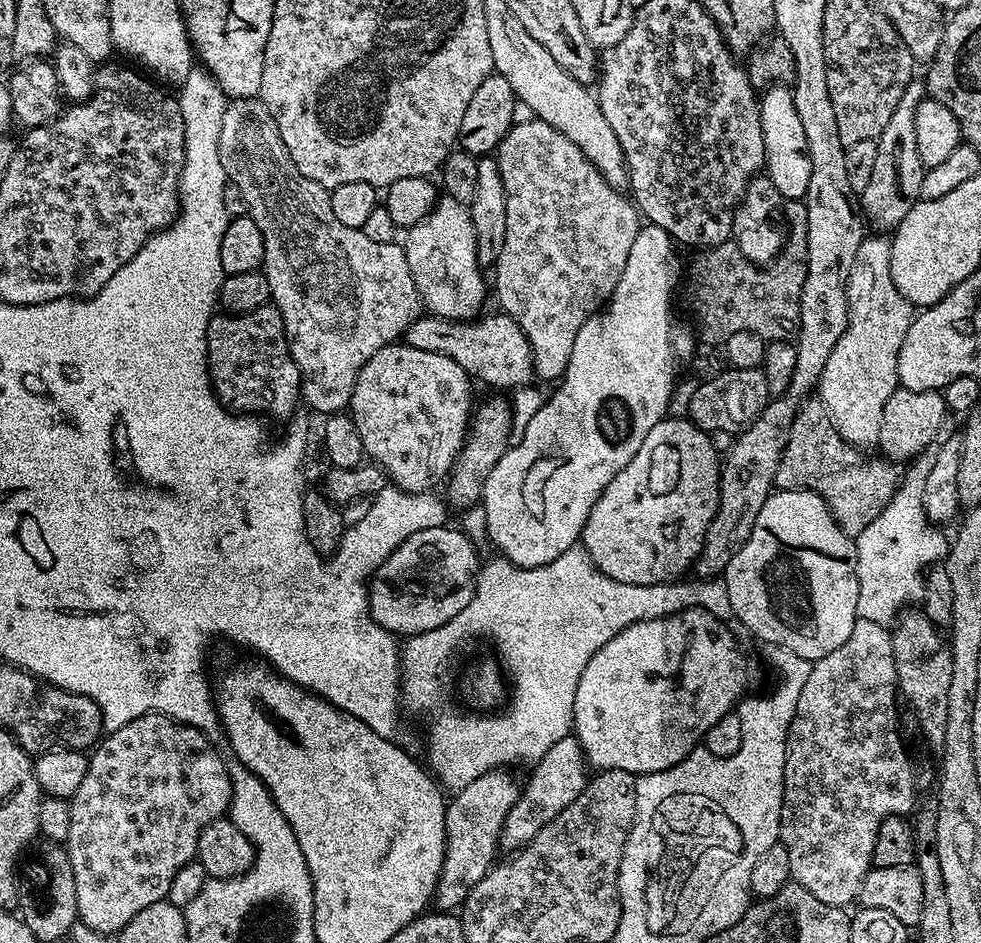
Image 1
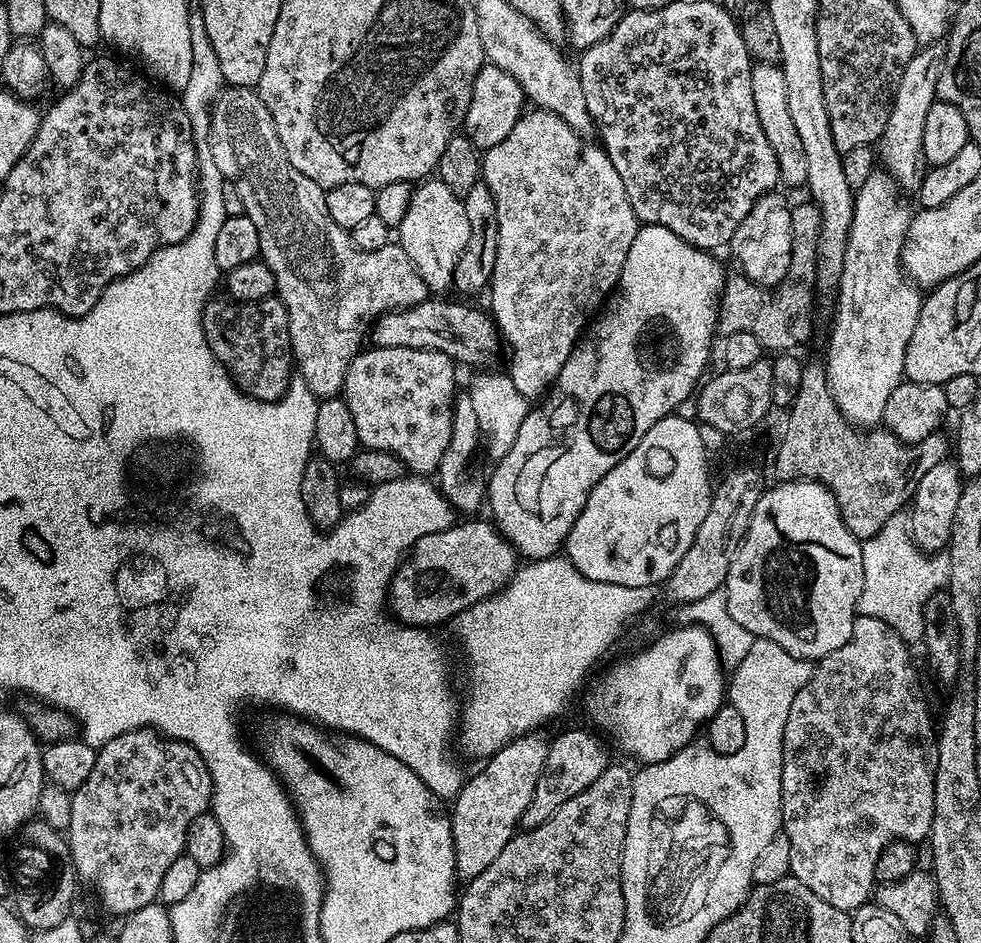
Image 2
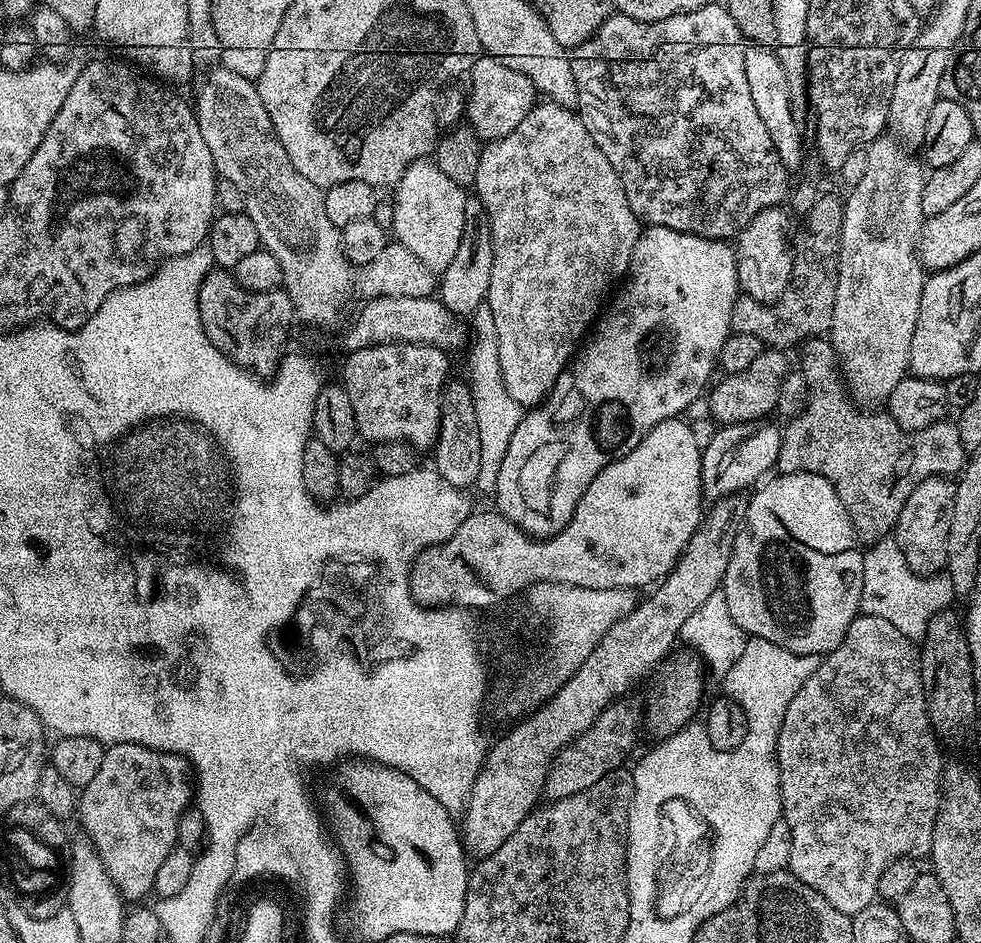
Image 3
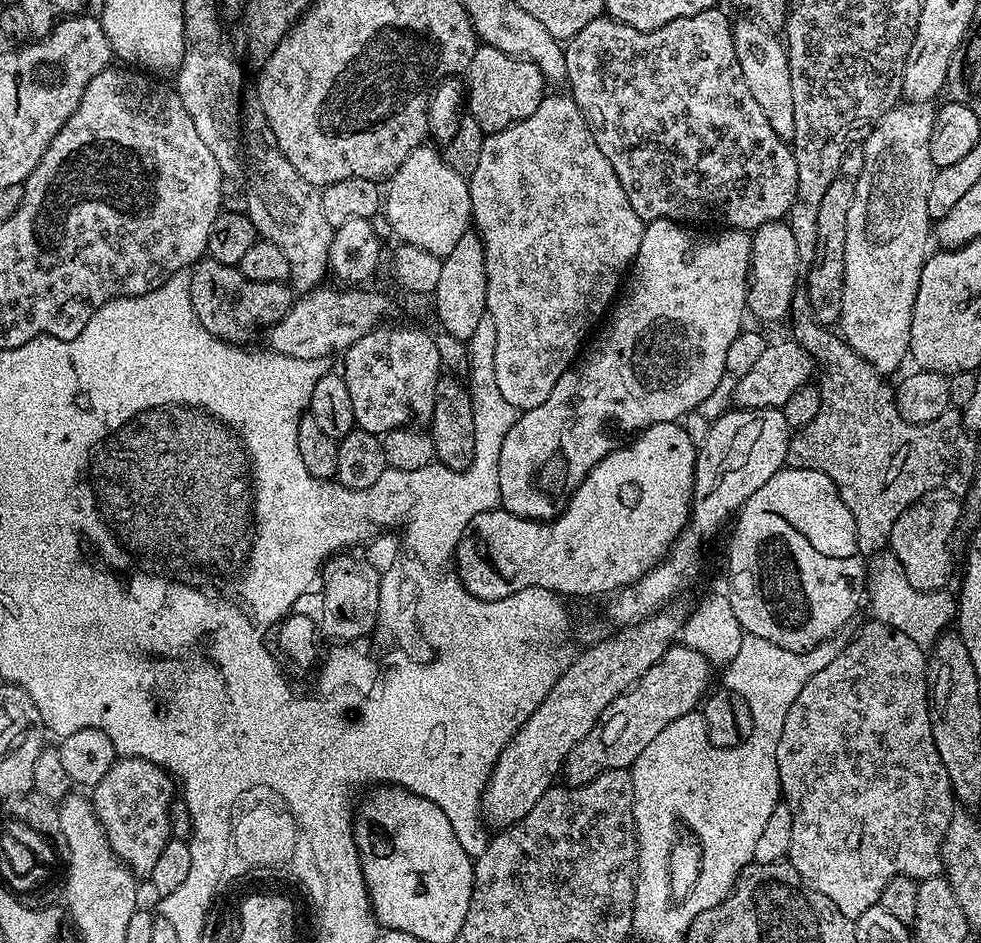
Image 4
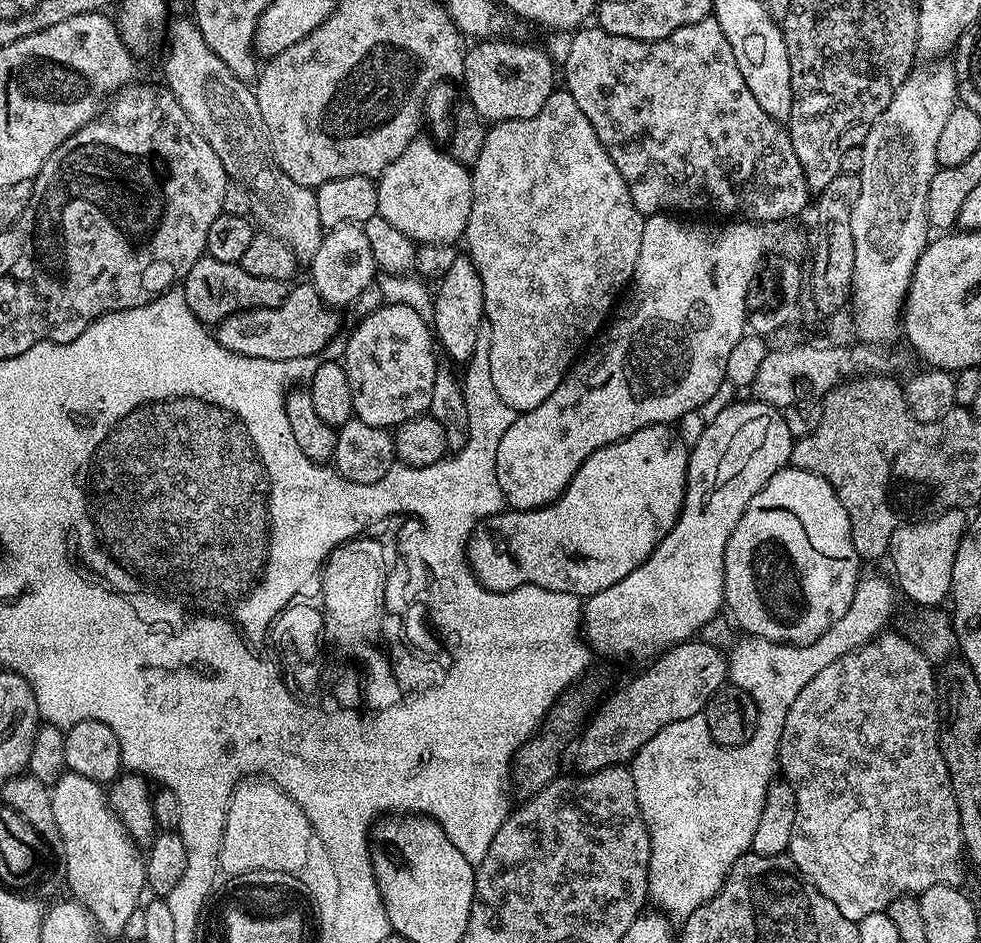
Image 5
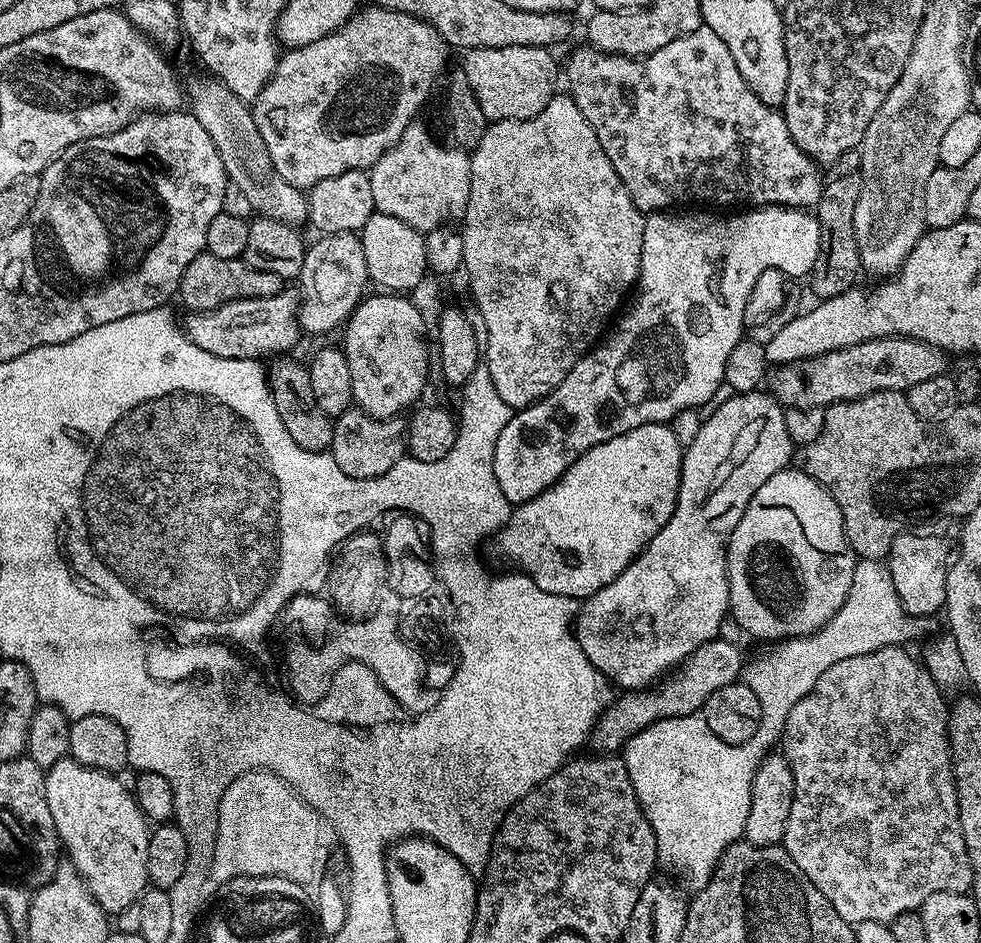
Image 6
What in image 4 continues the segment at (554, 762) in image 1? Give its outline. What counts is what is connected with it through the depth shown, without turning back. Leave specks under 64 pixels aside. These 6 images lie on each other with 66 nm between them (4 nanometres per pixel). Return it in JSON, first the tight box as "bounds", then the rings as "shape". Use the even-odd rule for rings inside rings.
{"bounds":[566,642,713,786],"shape":[[[683,642],[673,644],[658,662],[654,662],[654,666],[650,666],[650,670],[646,670],[638,683],[631,684],[618,698],[614,698],[614,702],[610,702],[610,706],[606,706],[606,710],[602,710],[598,722],[594,722],[594,730],[590,730],[590,734],[586,734],[586,738],[582,738],[582,742],[578,742],[574,750],[570,750],[566,765],[567,783],[571,786],[582,786],[586,782],[594,782],[594,778],[598,778],[598,774],[606,770],[631,769],[638,754],[642,754],[642,750],[646,750],[646,746],[650,746],[650,742],[654,742],[654,738],[658,738],[658,734],[662,734],[662,730],[666,730],[670,722],[701,707],[709,691],[708,683],[712,680],[712,672],[713,665],[706,658],[702,658],[696,648],[687,648]]]}

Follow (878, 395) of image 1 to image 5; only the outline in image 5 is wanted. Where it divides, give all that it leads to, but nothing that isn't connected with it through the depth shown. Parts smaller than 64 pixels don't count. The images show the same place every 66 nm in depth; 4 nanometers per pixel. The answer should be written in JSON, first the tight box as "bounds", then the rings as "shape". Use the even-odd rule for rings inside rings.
{"bounds":[850,62,958,346],"shape":[[[932,62],[929,68],[920,68],[917,67],[913,70],[910,75],[904,79],[902,82],[902,86],[898,86],[898,90],[894,94],[894,98],[890,98],[890,106],[886,106],[886,110],[882,110],[882,114],[878,114],[878,118],[876,121],[872,123],[870,126],[870,130],[866,134],[866,138],[864,139],[864,143],[862,145],[862,168],[859,172],[860,178],[860,189],[858,190],[858,198],[854,202],[854,206],[852,207],[852,213],[850,214],[850,234],[854,234],[854,278],[852,279],[852,298],[850,301],[851,308],[850,313],[852,312],[852,324],[856,327],[856,336],[855,339],[857,341],[866,343],[866,344],[879,344],[881,346],[891,345],[892,340],[900,340],[902,336],[902,309],[904,306],[904,300],[908,297],[908,291],[910,290],[910,282],[912,281],[912,275],[914,274],[914,266],[918,266],[918,258],[922,258],[922,254],[924,253],[924,247],[930,243],[930,235],[928,236],[928,232],[930,233],[930,225],[928,223],[928,215],[926,214],[926,194],[930,190],[930,178],[934,178],[934,174],[937,170],[936,163],[936,155],[938,154],[938,138],[942,135],[942,129],[944,129],[944,125],[948,119],[950,119],[950,114],[956,109],[958,106],[958,93],[956,90],[956,70],[955,67],[951,63],[948,64],[934,64],[938,62]]]}

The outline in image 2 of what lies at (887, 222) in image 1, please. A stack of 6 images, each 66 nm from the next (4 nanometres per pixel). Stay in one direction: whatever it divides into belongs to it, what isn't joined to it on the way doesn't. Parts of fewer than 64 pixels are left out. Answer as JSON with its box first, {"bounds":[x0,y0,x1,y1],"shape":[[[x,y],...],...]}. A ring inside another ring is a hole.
{"bounds":[878,42,945,193],"shape":[[[940,42],[921,47],[912,55],[910,62],[906,62],[906,70],[902,70],[902,78],[892,99],[886,130],[878,141],[878,160],[884,163],[881,164],[883,171],[892,176],[905,193],[919,193],[922,186],[926,171],[922,154],[922,129],[926,126],[926,110],[930,110],[938,98],[936,87],[944,65],[944,49],[945,45]]]}

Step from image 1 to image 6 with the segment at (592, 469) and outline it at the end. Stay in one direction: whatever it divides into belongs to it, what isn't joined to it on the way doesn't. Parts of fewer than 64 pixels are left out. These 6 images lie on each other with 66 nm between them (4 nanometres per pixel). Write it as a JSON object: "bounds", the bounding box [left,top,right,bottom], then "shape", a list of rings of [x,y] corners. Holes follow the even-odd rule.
{"bounds":[494,204,820,505],"shape":[[[777,204],[752,206],[747,210],[737,211],[740,212],[737,216],[711,216],[708,212],[688,211],[692,210],[661,210],[645,215],[644,229],[642,230],[640,277],[636,279],[634,285],[636,305],[624,317],[621,315],[615,321],[615,324],[617,323],[616,332],[609,331],[603,343],[593,347],[591,352],[587,352],[572,367],[570,374],[566,374],[566,378],[562,378],[562,382],[558,382],[558,386],[549,396],[544,396],[541,400],[537,400],[529,408],[519,409],[510,418],[510,422],[506,422],[506,426],[502,426],[502,434],[498,434],[498,442],[494,446],[494,478],[498,478],[498,486],[502,486],[502,494],[506,494],[509,505],[525,504],[527,500],[532,500],[538,494],[542,494],[542,490],[554,486],[554,482],[558,482],[558,478],[562,478],[564,471],[579,456],[586,454],[586,450],[590,450],[618,434],[626,434],[643,424],[670,422],[680,412],[703,409],[703,404],[709,403],[708,405],[711,405],[717,399],[716,391],[725,387],[724,371],[726,370],[726,358],[730,358],[730,350],[734,350],[734,346],[738,346],[738,342],[745,335],[744,311],[748,305],[748,299],[757,291],[756,283],[759,282],[760,275],[767,268],[777,268],[778,271],[785,272],[788,276],[807,277],[818,258],[820,223],[816,221],[816,217],[811,211],[803,208],[783,208]]]}

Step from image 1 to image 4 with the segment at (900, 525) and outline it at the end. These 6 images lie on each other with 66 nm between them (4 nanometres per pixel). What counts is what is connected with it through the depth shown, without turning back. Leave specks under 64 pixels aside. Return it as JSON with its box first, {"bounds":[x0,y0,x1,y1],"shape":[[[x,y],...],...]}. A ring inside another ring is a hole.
{"bounds":[866,550,958,649],"shape":[[[885,550],[869,559],[866,564],[866,600],[872,603],[872,612],[877,621],[894,626],[894,630],[902,630],[906,638],[918,642],[922,649],[931,649],[936,639],[943,632],[949,631],[948,624],[957,619],[958,600],[951,591],[923,592],[910,586],[910,578],[906,578],[906,570],[902,570],[902,562]]]}

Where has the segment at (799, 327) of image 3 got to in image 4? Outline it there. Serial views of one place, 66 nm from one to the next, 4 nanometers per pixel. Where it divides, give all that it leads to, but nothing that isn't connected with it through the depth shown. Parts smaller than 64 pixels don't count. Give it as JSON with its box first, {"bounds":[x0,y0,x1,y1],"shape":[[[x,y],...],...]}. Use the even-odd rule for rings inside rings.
{"bounds":[806,178,855,326],"shape":[[[837,178],[830,182],[826,195],[822,197],[824,211],[818,218],[817,246],[822,255],[810,268],[806,277],[806,295],[810,298],[810,306],[817,320],[829,326],[835,325],[842,314],[842,286],[844,285],[844,267],[846,266],[846,214],[850,214],[850,202],[854,202],[855,183],[851,179]]]}

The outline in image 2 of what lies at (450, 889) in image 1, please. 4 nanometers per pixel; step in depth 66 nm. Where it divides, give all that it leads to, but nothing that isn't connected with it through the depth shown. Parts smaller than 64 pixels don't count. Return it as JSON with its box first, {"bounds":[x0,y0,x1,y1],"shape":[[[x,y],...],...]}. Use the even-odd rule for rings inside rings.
{"bounds":[450,731,549,881],"shape":[[[539,731],[527,732],[514,742],[502,746],[487,760],[473,776],[465,779],[460,793],[450,804],[452,817],[452,837],[454,838],[454,858],[456,874],[461,881],[473,880],[498,854],[502,854],[506,842],[510,842],[520,828],[522,814],[530,806],[534,786],[538,786],[538,774],[546,762],[549,741],[540,737]]]}

